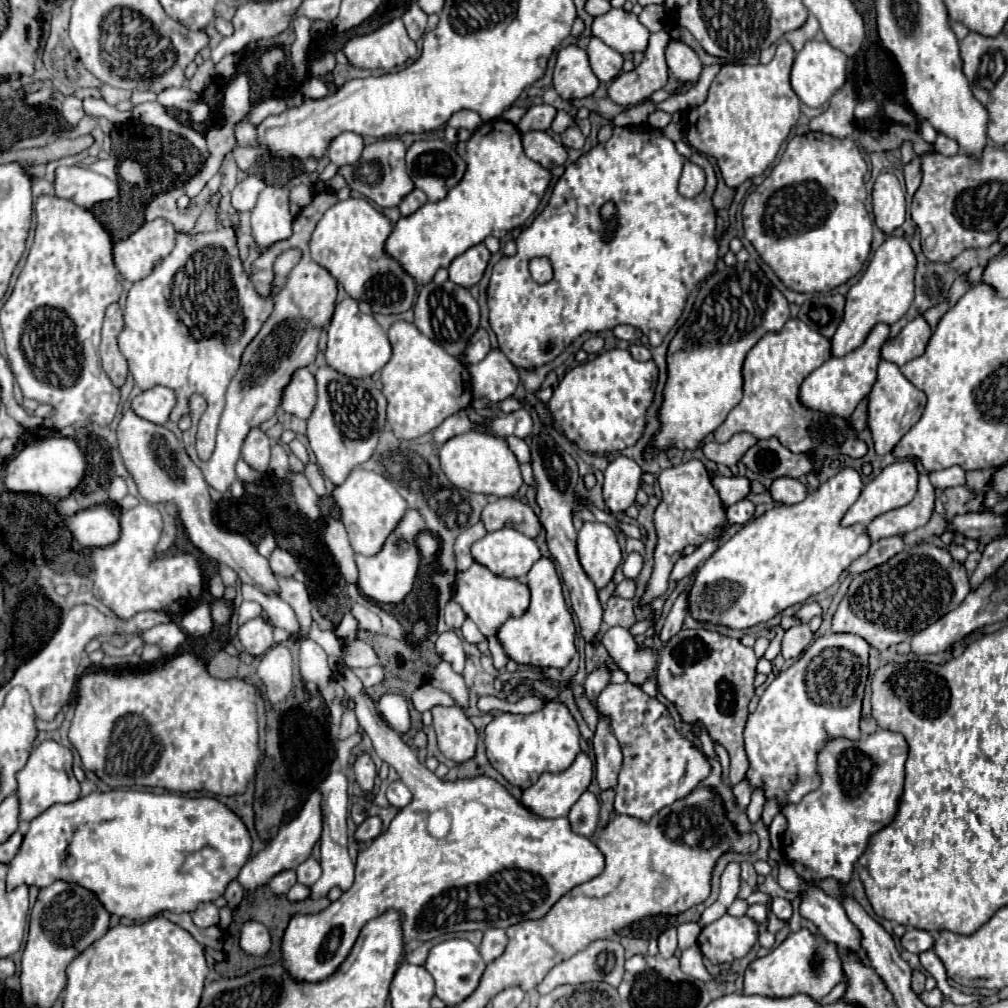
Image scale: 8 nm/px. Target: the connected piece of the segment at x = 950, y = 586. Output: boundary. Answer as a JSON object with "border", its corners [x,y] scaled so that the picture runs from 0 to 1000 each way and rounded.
{"border":[[[912,538],[882,554],[876,562],[868,562],[846,571],[842,585],[826,611],[824,627],[850,629],[866,643],[878,645],[886,639],[902,635],[908,627],[947,605],[959,589],[961,571],[957,562],[945,556],[941,546],[924,538]]]}

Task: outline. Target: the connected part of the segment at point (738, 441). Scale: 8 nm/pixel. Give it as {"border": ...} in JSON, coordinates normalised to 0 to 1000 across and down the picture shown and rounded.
{"border":[[[733,429],[729,431],[725,437],[713,440],[713,438],[703,438],[703,440],[697,440],[697,450],[701,456],[707,456],[711,460],[721,460],[727,470],[731,468],[731,456],[735,456],[735,452],[745,444],[749,442],[751,435],[747,431],[741,431],[741,429]]]}

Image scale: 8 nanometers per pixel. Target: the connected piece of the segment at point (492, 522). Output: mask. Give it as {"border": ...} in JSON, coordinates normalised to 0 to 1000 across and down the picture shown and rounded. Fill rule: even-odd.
{"border":[[[495,494],[479,504],[477,518],[483,528],[491,528],[499,522],[507,522],[509,526],[519,528],[525,534],[533,534],[537,528],[537,518],[525,500],[519,500],[513,494]]]}

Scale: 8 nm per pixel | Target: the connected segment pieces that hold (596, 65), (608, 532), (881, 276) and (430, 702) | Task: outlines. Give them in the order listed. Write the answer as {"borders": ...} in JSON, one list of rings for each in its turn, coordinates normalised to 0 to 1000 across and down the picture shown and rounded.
{"borders":[[[[586,38],[582,46],[582,54],[584,54],[586,69],[596,81],[604,81],[616,71],[618,56],[612,50],[598,44],[594,38]]],[[[580,518],[572,532],[574,558],[592,585],[600,583],[616,560],[610,526],[596,518]]],[[[880,236],[872,248],[868,250],[866,258],[862,260],[858,272],[852,280],[848,280],[840,290],[838,312],[830,323],[828,333],[824,335],[824,353],[834,355],[844,347],[852,345],[862,331],[862,327],[870,321],[888,321],[892,315],[898,313],[906,300],[906,272],[908,272],[908,252],[904,244],[896,236]]],[[[420,679],[418,683],[414,683],[410,687],[410,690],[408,690],[408,696],[410,696],[414,706],[422,706],[432,698],[439,698],[439,700],[447,700],[449,698],[449,694],[447,694],[447,690],[443,687],[434,685],[428,679]]]]}

